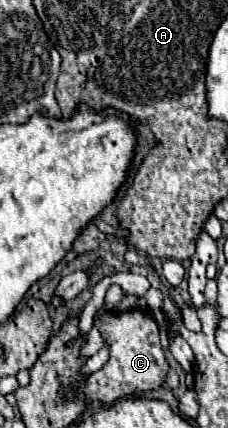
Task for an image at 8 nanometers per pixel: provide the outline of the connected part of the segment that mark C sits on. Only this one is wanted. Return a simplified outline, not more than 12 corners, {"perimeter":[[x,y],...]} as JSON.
{"perimeter":[[147,311],[105,313],[109,361],[87,401],[157,389],[169,365]]}

